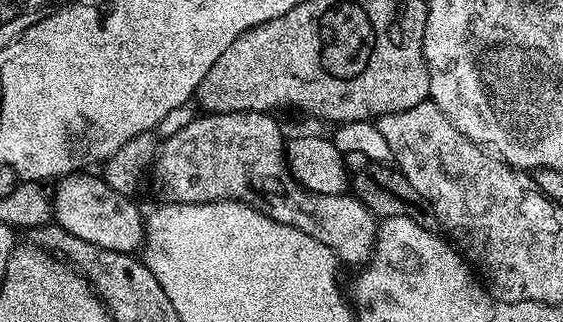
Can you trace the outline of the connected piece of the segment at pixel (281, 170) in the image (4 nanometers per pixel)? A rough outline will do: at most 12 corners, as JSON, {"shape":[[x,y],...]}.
{"shape":[[266,112],[200,114],[159,145],[165,201],[236,200],[363,266],[377,217],[307,192]]}

